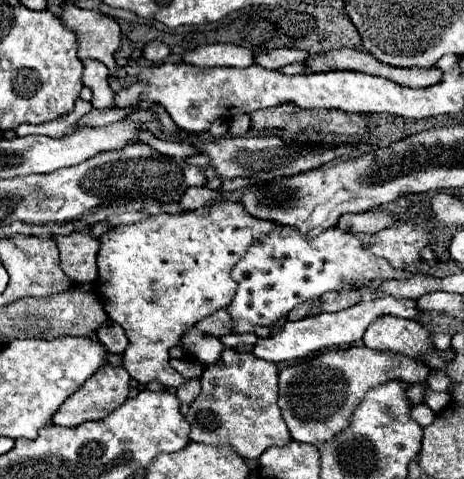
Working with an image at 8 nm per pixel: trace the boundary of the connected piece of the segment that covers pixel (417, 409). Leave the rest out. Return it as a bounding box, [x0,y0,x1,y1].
[411,403,435,427]

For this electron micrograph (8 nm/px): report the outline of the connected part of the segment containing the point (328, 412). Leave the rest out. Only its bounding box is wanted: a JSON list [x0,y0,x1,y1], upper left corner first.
[279,345,429,445]

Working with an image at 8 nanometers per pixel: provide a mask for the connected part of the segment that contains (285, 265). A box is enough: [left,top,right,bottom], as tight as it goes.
[227,225,409,335]

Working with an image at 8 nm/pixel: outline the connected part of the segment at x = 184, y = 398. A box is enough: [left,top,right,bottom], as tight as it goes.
[177,379,201,403]

